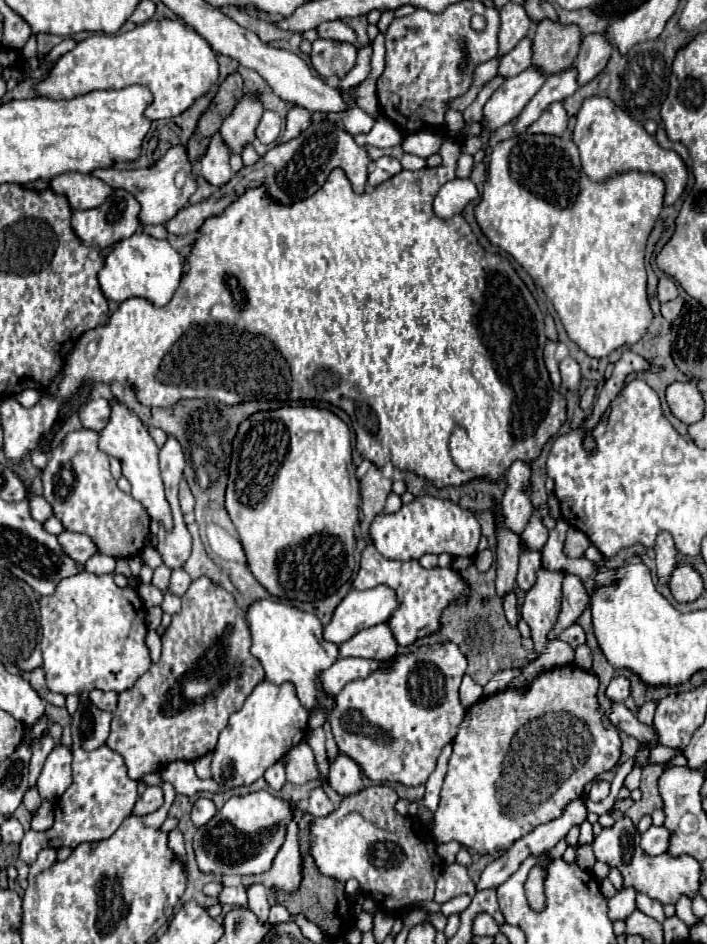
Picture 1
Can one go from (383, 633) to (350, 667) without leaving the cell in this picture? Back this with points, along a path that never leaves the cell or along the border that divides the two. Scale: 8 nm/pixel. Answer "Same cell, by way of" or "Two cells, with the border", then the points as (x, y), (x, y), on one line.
Two cells, with the border (339, 657), (356, 657), (374, 660), (393, 659)

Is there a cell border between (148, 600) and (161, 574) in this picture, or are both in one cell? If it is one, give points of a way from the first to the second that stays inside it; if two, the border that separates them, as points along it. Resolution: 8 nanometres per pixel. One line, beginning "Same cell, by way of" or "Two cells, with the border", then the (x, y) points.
Two cells, with the border (151, 584), (154, 585), (156, 588), (159, 588), (164, 593)

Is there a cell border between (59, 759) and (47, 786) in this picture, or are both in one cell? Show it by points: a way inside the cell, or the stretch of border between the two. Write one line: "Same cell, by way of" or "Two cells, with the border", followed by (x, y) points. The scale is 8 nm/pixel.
Same cell, by way of (49, 769)

